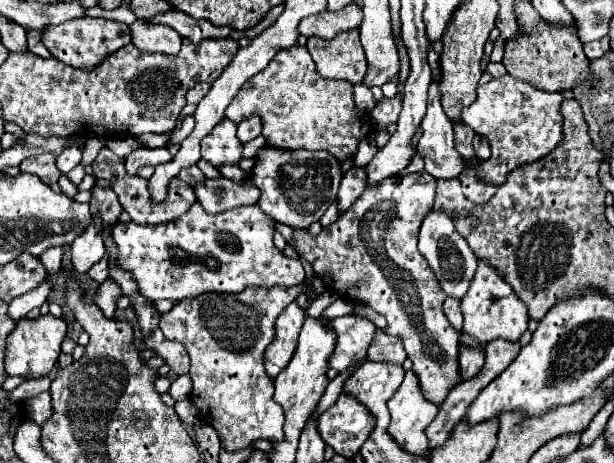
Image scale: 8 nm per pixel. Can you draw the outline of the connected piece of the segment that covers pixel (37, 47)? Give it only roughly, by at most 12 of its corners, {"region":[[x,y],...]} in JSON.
{"region":[[43,30],[27,32],[28,50],[44,59],[52,57],[42,42]]}

